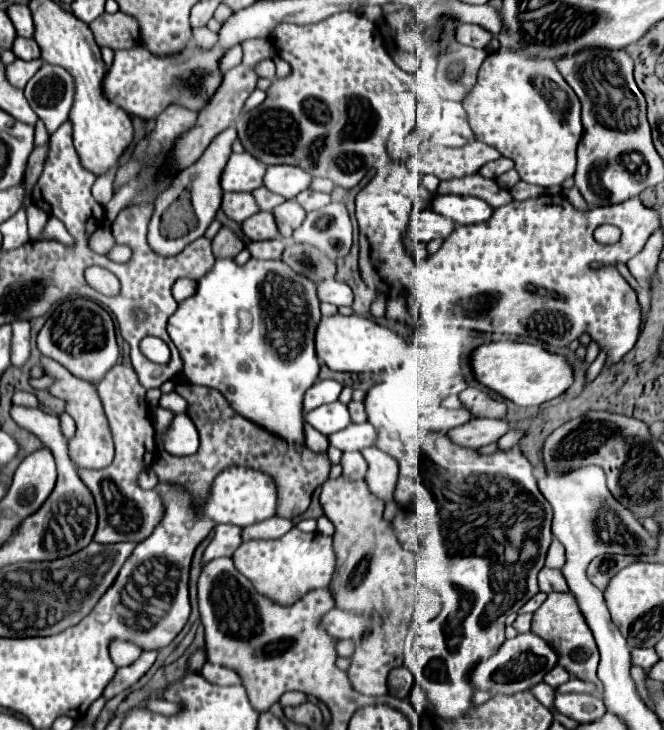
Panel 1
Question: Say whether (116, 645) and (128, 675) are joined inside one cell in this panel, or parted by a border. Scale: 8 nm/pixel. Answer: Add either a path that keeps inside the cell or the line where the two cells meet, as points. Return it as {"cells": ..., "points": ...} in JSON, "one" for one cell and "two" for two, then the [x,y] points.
{"cells":"two","points":[[118,667],[128,666],[129,664],[132,664],[144,652]]}

